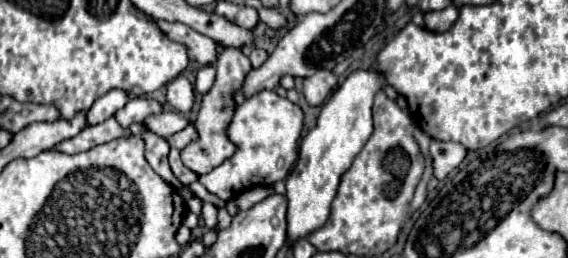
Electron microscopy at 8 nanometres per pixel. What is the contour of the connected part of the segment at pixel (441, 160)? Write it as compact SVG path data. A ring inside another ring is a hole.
M432 140L430 154L434 158L434 176L438 180L444 180L454 168L460 166L460 162L466 158L466 148L456 142L442 142Z

